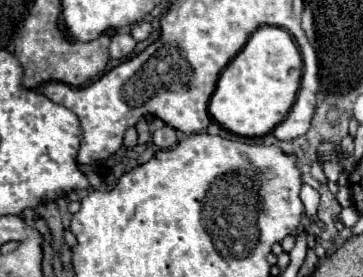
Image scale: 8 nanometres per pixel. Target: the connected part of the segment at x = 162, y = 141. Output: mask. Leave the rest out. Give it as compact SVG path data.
M164 126L164 128L160 128L160 130L154 132L152 142L154 142L158 148L172 148L172 146L178 142L176 130L174 130L172 126Z

